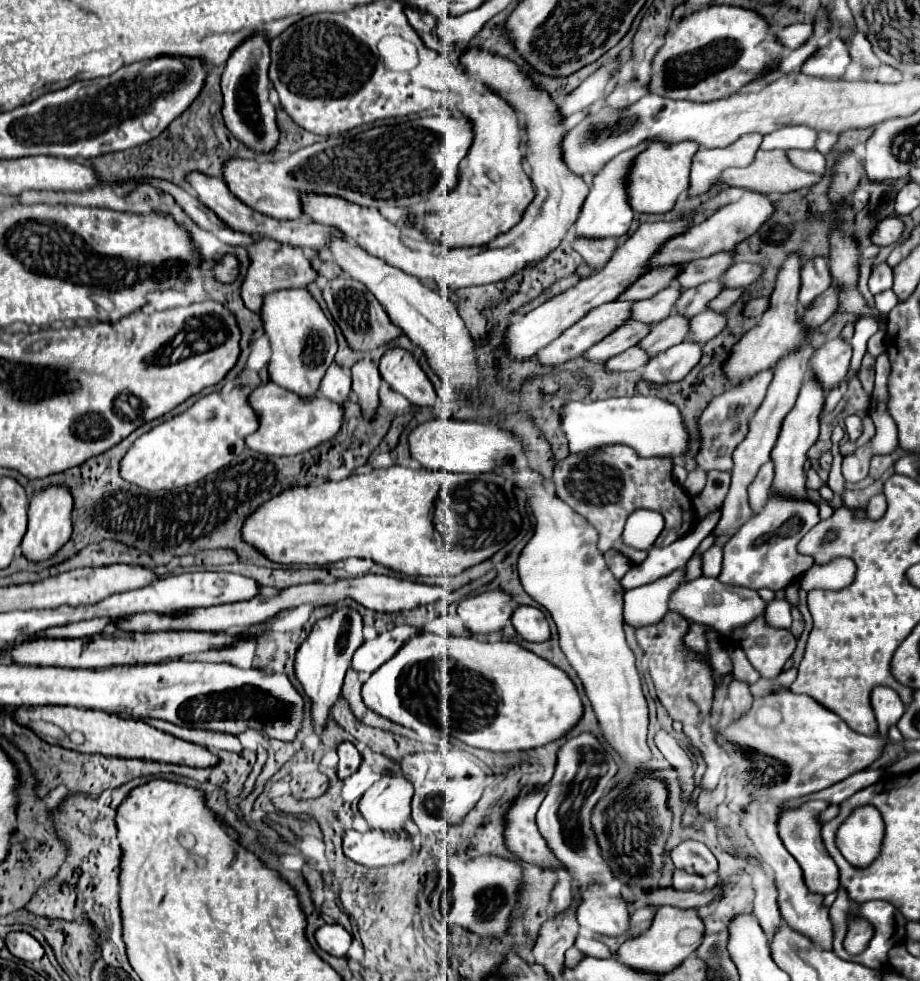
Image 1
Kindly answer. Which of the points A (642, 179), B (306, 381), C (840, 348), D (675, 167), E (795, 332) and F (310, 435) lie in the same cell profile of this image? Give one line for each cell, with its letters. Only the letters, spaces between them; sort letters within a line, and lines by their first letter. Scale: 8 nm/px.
A D
B
C
E
F

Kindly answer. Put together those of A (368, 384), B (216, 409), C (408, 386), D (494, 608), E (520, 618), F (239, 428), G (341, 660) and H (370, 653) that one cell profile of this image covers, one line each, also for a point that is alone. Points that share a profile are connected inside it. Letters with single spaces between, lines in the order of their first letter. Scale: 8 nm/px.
A
B F
C
D
E
G
H

